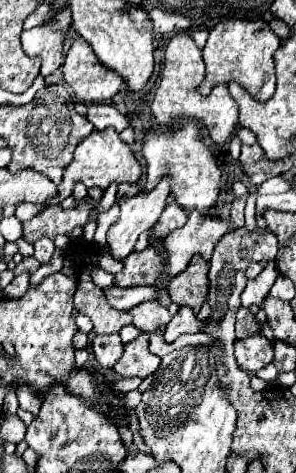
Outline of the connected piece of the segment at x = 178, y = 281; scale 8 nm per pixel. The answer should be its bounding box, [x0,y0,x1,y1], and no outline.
[168,256,208,312]

